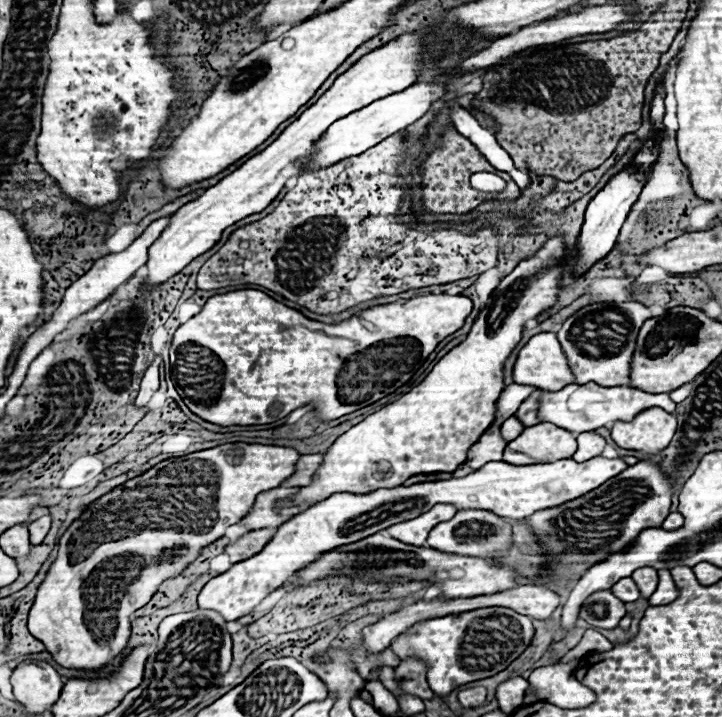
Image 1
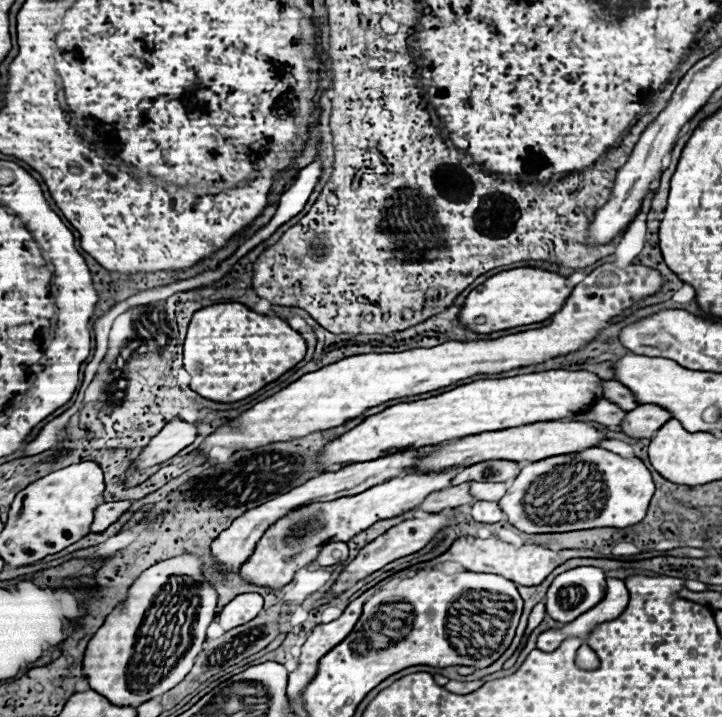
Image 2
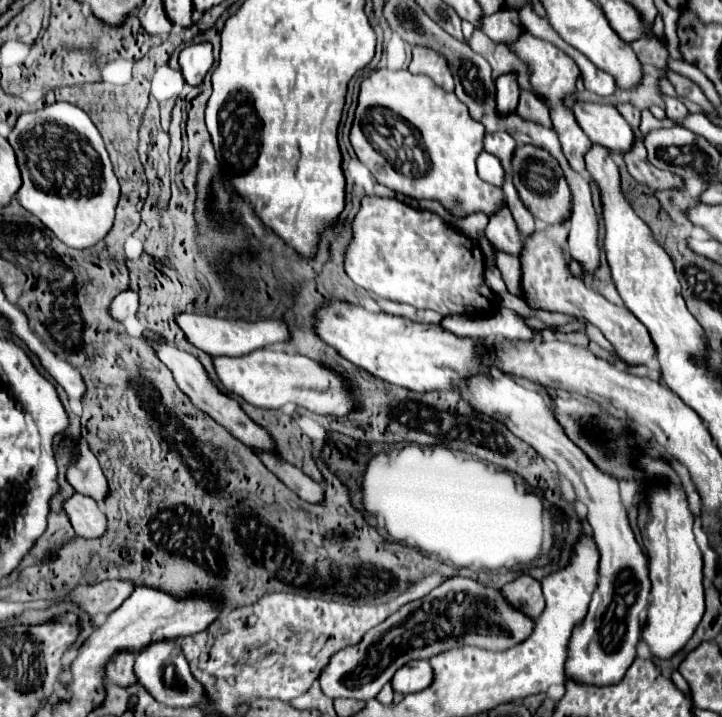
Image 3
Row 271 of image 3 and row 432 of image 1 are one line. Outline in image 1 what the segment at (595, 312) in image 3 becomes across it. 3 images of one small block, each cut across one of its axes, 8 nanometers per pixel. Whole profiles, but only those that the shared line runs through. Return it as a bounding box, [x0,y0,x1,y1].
[504,422,576,464]

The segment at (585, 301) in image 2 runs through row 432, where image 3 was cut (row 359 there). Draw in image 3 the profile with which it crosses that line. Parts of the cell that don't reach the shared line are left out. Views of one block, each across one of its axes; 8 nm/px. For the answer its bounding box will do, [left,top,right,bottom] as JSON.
[214,350,352,416]

